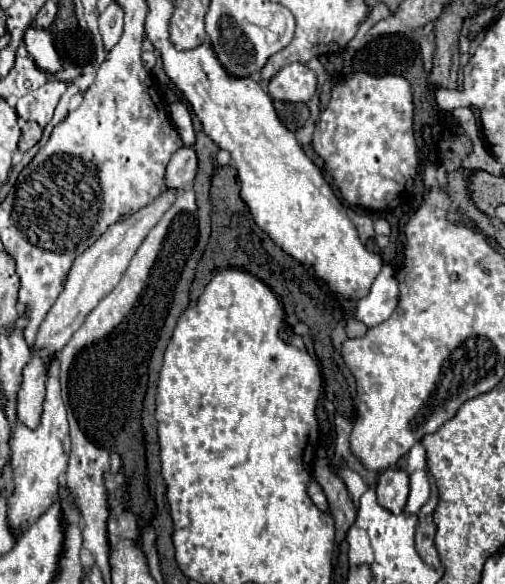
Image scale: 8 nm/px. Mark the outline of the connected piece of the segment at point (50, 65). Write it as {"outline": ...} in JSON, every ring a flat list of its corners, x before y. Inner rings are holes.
{"outline":[[29,27,25,31,25,45,27,45,27,51,33,57,33,61,39,65,39,69,43,69,47,73,55,73,61,69,61,59,53,47,53,39,51,39,49,31]]}

